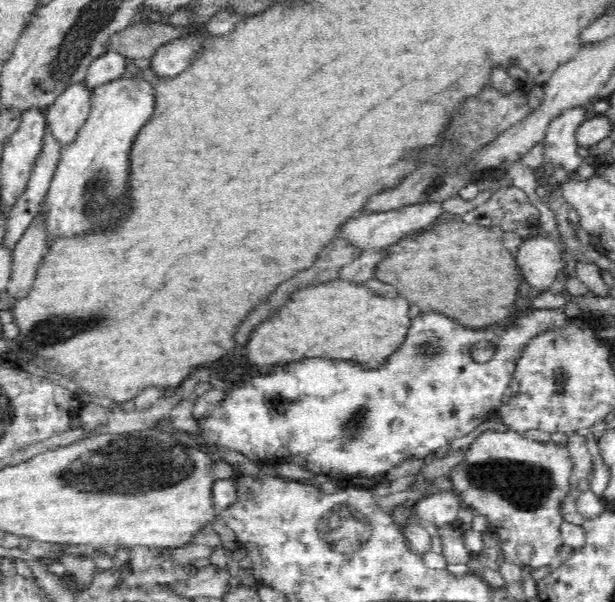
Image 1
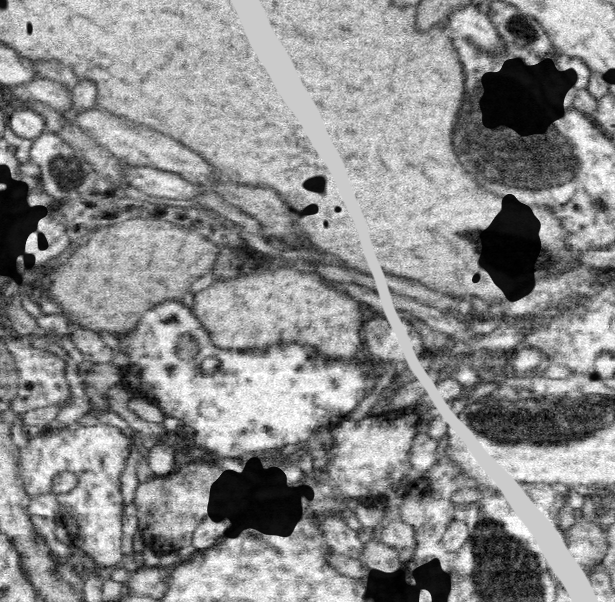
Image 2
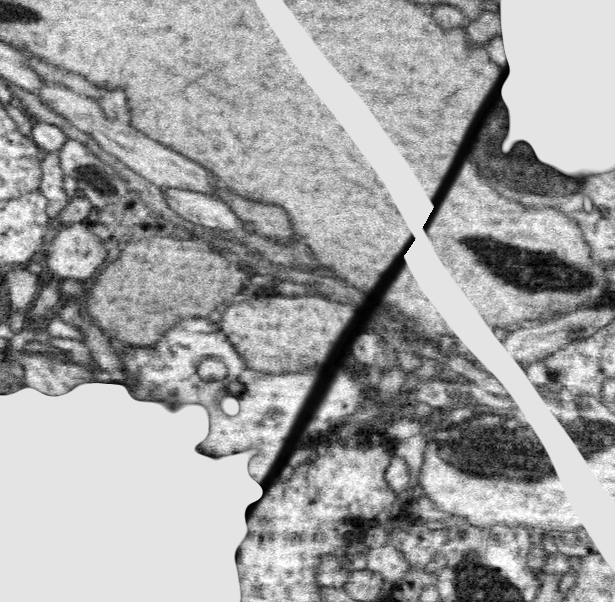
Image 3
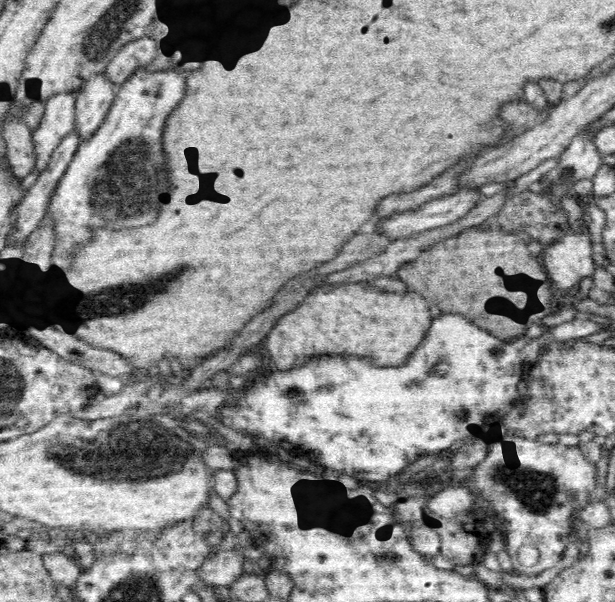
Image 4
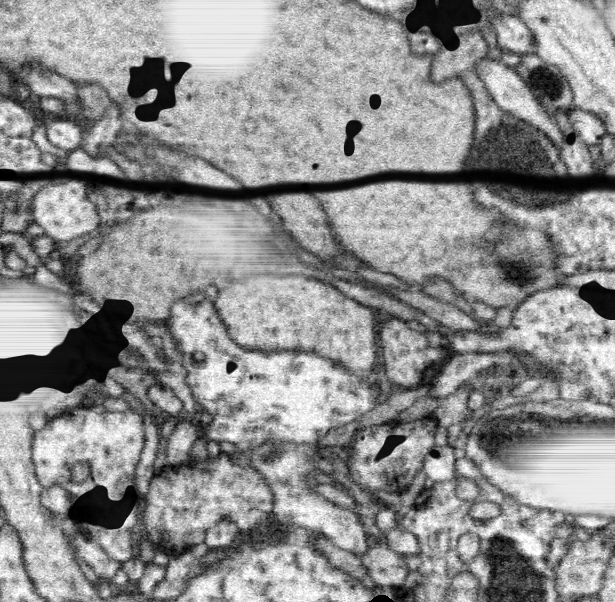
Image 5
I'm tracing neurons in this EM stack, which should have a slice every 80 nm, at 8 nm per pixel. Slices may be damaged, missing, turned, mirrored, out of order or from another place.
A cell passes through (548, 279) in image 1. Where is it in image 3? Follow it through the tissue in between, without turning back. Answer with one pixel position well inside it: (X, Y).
(75, 253)

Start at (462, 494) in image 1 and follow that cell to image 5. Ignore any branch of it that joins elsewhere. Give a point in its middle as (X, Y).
(112, 444)

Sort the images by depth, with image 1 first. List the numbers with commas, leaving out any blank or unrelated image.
1, 4, 3, 2, 5

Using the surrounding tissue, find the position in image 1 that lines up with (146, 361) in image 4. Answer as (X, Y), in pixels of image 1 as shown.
(131, 376)

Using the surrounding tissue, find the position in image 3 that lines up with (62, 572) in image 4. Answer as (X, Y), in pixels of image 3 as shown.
(560, 574)

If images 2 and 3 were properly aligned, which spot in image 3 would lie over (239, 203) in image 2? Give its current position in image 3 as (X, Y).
(260, 229)

